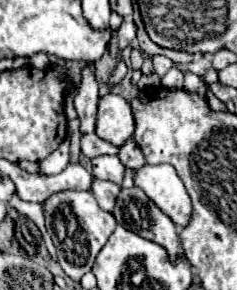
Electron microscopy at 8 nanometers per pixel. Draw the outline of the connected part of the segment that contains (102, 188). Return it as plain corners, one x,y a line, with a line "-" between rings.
96,179
94,185
92,185
92,193
94,193
94,197
98,199
98,205
100,205
104,211
108,211
108,213
114,211
114,203
116,203
118,191
120,191
120,187
114,185
114,183
110,183
110,181
100,181
100,179

